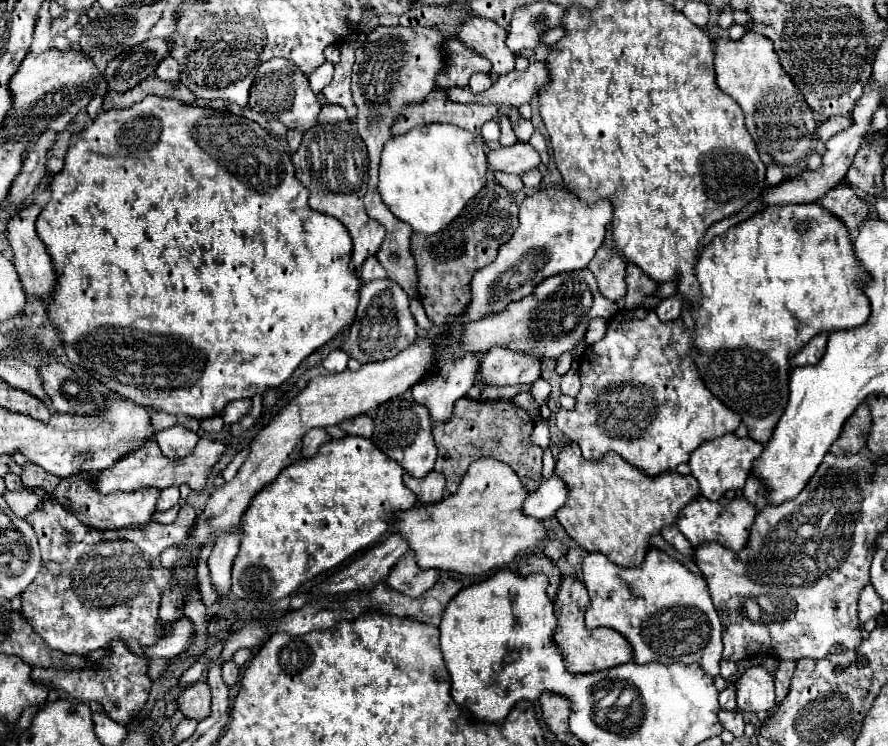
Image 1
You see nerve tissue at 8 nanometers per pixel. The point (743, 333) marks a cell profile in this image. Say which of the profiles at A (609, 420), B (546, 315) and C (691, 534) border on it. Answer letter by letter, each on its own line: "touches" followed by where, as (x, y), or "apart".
A: touches (706, 385)
B: apart
C: apart

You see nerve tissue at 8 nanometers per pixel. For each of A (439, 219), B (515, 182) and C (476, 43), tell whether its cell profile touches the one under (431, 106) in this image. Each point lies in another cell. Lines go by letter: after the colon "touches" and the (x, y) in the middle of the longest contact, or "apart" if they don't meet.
A: touches (440, 123)
B: apart
C: apart

